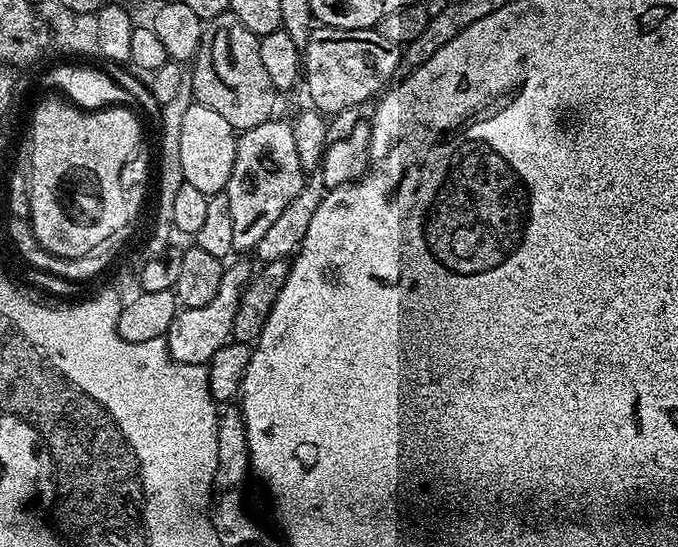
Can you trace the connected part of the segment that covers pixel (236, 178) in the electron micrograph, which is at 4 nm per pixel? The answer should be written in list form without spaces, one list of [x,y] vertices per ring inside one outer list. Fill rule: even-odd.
[[[278,120],[262,122],[262,126],[254,126],[236,138],[234,170],[230,170],[226,195],[230,202],[234,249],[240,254],[251,253],[262,240],[262,234],[282,219],[286,206],[305,191],[306,173],[294,147],[294,134],[287,123]]]

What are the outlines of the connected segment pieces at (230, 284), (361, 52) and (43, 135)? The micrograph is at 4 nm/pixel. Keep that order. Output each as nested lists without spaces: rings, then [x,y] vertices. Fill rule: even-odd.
[[[240,258],[237,264],[229,263],[225,267],[221,285],[218,286],[218,293],[215,294],[213,301],[208,302],[204,307],[192,307],[177,311],[174,321],[170,324],[168,335],[165,337],[172,359],[180,364],[207,365],[212,356],[226,343],[229,343],[234,314],[238,314],[240,294],[254,275],[253,265],[248,265],[244,260],[247,259]]]
[[[312,38],[302,48],[302,80],[308,83],[311,107],[321,114],[341,112],[347,108],[359,109],[368,99],[379,97],[393,81],[392,74],[402,64],[399,47],[360,38]]]
[[[64,98],[55,99],[42,101],[32,112],[32,135],[30,135],[30,141],[33,146],[33,170],[29,182],[30,212],[28,220],[32,225],[34,234],[38,238],[38,242],[43,248],[50,250],[50,254],[63,257],[90,255],[92,249],[98,246],[102,240],[112,236],[112,228],[120,228],[120,223],[126,218],[123,206],[118,203],[120,195],[118,195],[114,186],[114,181],[118,179],[122,157],[141,147],[140,120],[131,112],[133,109],[128,106],[99,108],[96,111],[88,111],[84,108],[76,107],[76,105],[69,103]]]

